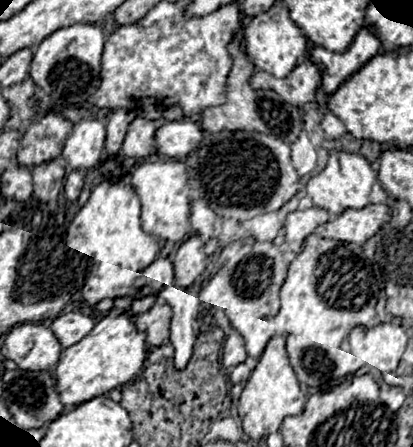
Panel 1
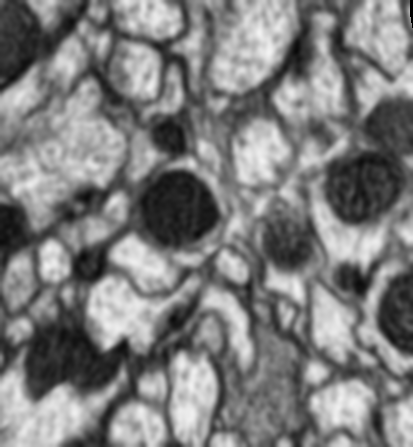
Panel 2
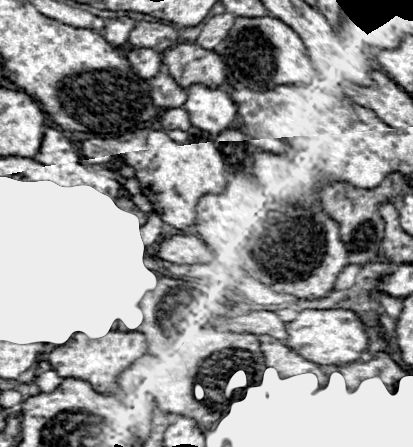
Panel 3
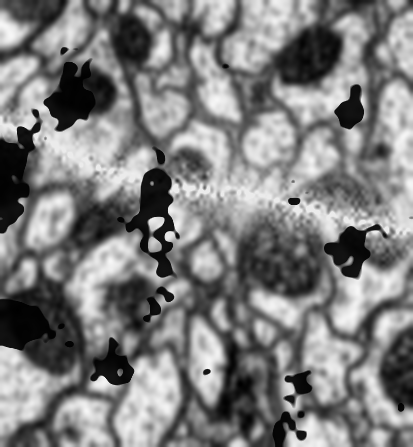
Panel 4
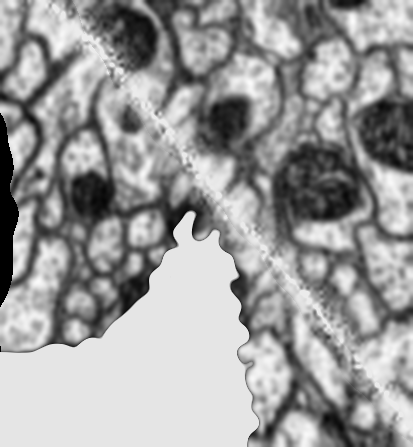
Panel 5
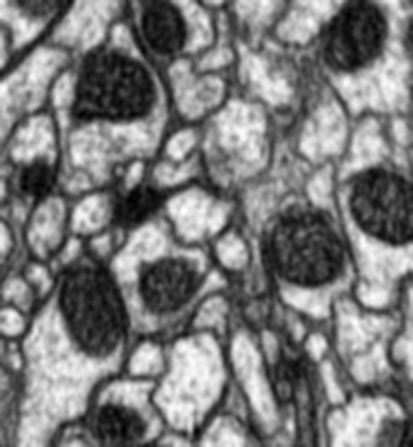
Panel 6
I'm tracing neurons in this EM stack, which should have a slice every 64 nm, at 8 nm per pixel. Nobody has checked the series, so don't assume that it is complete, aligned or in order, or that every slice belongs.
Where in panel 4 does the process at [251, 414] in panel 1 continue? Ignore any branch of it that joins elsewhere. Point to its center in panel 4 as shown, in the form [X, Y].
[326, 356]

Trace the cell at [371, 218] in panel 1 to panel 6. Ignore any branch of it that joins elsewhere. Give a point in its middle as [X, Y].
[370, 148]

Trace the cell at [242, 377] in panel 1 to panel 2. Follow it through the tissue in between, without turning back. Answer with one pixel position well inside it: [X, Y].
[299, 326]

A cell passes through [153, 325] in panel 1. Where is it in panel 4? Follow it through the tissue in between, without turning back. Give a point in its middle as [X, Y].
[172, 330]

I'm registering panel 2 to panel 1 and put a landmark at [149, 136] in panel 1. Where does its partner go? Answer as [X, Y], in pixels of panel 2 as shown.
[93, 225]

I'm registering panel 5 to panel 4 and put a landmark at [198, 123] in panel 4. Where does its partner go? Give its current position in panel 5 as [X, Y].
[242, 60]

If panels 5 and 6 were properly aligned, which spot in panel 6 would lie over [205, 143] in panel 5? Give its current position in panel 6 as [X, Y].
[198, 187]

